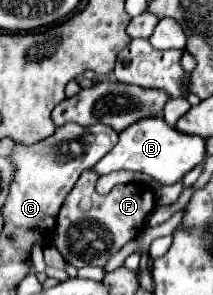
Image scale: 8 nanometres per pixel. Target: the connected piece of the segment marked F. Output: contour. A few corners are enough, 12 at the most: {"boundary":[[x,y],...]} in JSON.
{"boundary":[[86,170],[56,218],[54,244],[76,268],[106,266],[146,228],[146,184],[98,194]]}

